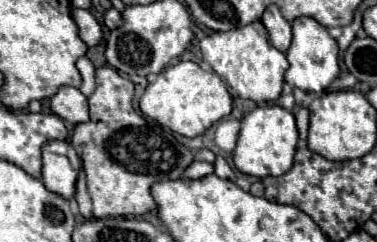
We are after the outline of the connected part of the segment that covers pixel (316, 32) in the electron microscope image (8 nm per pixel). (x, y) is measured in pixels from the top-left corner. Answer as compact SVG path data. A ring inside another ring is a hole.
M298 17L292 21L292 45L286 53L290 69L286 71L286 83L292 87L298 87L302 91L322 93L328 89L328 85L338 77L338 43L330 37L328 29L322 27L312 17Z

